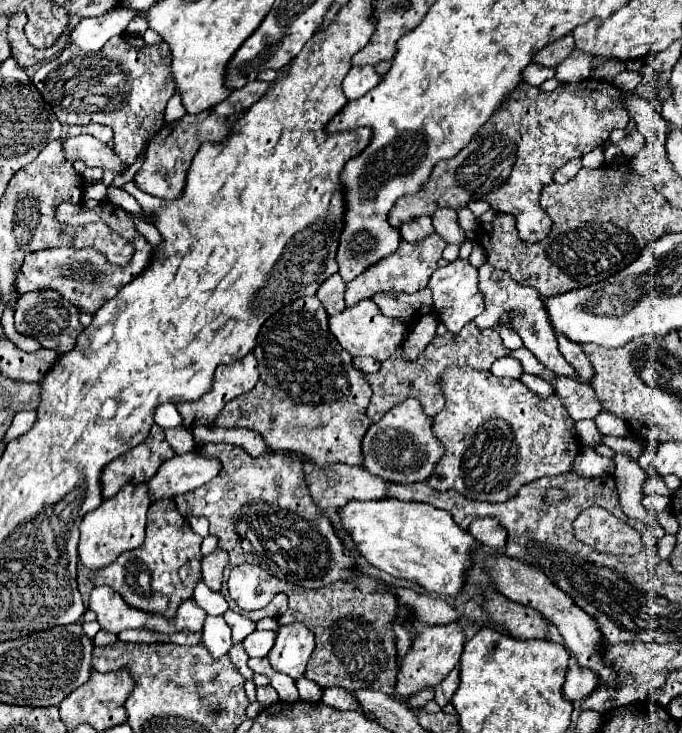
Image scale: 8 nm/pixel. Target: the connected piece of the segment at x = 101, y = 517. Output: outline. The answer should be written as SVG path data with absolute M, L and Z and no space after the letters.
M147 483L139 485L123 485L121 491L105 499L95 511L87 513L83 523L81 523L81 541L79 541L79 561L95 571L101 567L111 565L123 551L131 551L135 547L141 547L145 541L145 519L147 519L147 509L153 503L149 497L149 487Z

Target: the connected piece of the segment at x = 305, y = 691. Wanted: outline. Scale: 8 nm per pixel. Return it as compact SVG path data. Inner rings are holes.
M301 677L299 681L295 681L295 685L297 685L297 689L299 689L299 697L303 699L303 701L309 701L309 703L317 703L317 701L321 701L321 689L319 689L319 685L315 685L313 681L307 681L305 677Z

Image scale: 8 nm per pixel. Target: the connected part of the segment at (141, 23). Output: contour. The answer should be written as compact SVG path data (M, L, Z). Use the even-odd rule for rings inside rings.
M135 17L135 19L129 23L126 31L129 33L129 35L142 36L147 29L148 25L147 21L145 21L145 18Z

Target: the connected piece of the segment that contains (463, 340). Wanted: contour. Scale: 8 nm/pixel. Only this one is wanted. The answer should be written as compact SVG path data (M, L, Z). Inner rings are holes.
M473 321L467 323L459 331L459 335L453 335L453 333L435 335L431 339L431 343L427 345L427 349L417 357L417 361L405 361L405 357L403 357L403 343L399 343L397 351L387 361L381 363L381 369L377 373L373 373L373 375L367 373L365 375L365 381L373 389L367 415L369 415L369 419L373 423L377 423L393 405L397 405L405 397L415 397L415 399L421 401L423 411L433 417L445 405L443 395L439 391L439 383L437 383L437 379L445 371L445 367L449 367L449 365L459 365L459 367L469 365L469 367L479 369L479 371L489 371L495 359L507 357L507 355L511 355L511 351L505 349L501 337L493 329L479 329Z

